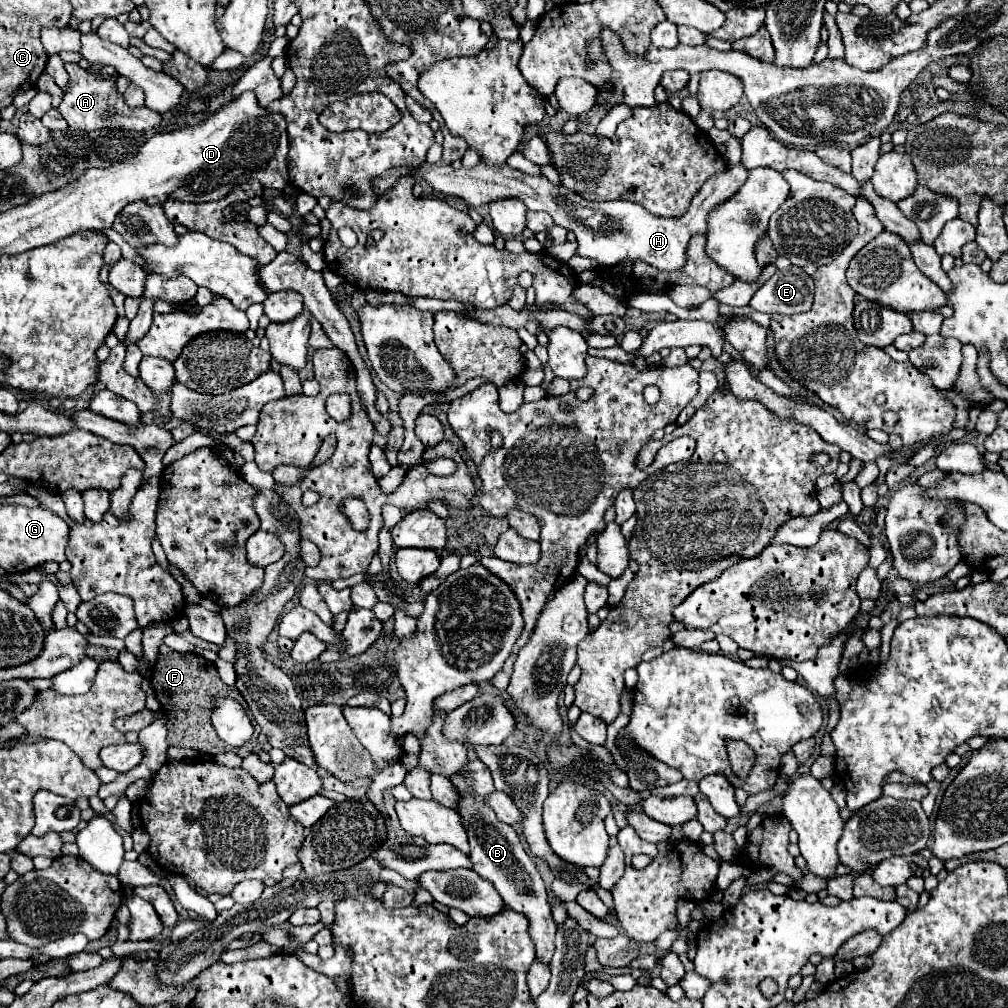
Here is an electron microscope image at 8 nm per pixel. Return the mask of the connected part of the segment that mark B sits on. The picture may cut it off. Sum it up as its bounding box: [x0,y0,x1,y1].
[452,759,556,963]

